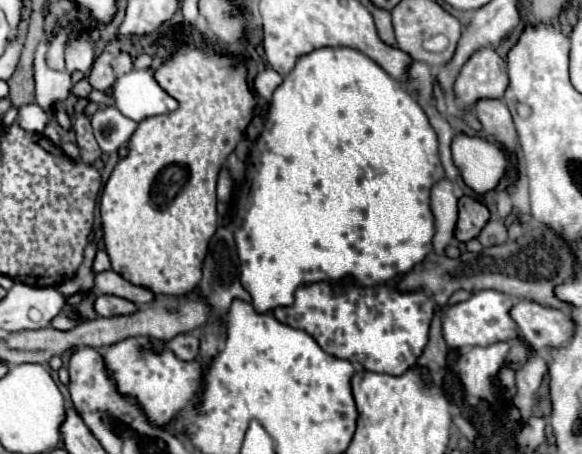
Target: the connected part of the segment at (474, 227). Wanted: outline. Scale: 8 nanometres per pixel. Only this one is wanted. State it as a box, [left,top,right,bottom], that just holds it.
[454,195,490,241]

